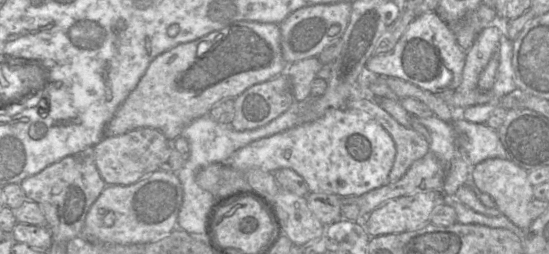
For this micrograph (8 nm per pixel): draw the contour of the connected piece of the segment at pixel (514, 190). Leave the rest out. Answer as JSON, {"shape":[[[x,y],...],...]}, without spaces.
{"shape":[[[492,158],[474,166],[472,172],[473,187],[488,194],[496,203],[496,208],[517,227],[527,230],[532,220],[528,204],[533,199],[533,186],[528,180],[528,171],[510,159]]]}

